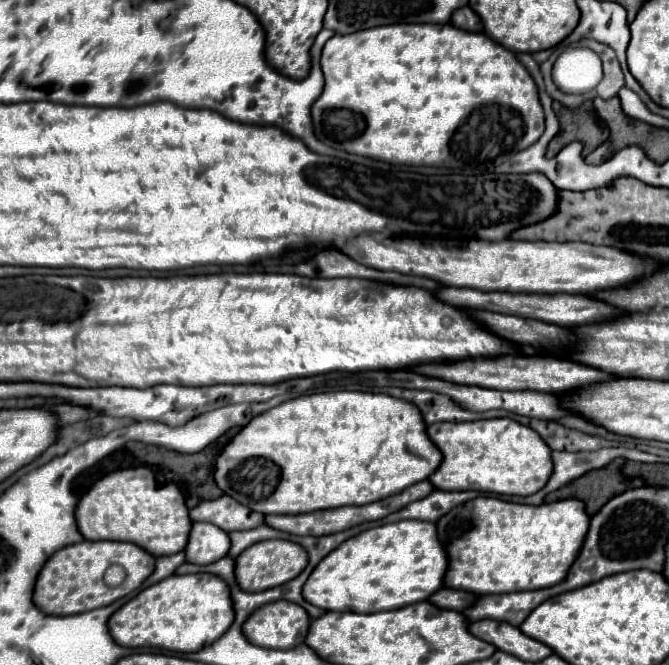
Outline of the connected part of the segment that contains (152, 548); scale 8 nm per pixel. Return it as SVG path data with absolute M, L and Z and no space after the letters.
M150 467L122 469L102 477L80 499L76 507L76 521L84 539L132 541L154 557L184 551L188 543L188 531L192 529L188 507L178 485L160 485L154 479Z

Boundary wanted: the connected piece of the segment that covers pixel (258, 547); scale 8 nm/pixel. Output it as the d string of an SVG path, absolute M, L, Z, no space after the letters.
M286 539L260 541L238 555L236 579L244 591L264 591L270 587L284 585L290 579L296 579L296 575L300 575L300 571L304 571L306 565L308 565L308 553L298 543L292 543Z

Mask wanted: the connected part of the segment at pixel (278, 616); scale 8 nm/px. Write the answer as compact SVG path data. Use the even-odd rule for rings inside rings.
M274 601L256 609L244 623L250 643L266 649L292 649L302 645L310 629L310 615L292 601Z

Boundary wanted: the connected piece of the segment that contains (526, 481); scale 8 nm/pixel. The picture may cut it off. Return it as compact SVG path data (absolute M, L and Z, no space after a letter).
M508 417L468 423L434 423L428 437L440 447L444 461L430 481L444 491L488 491L500 495L534 495L552 475L552 451L536 431Z

